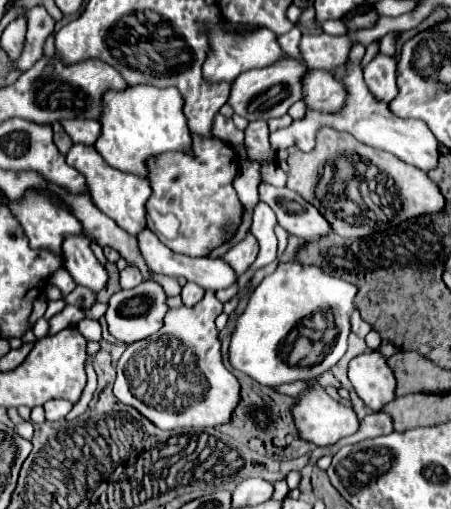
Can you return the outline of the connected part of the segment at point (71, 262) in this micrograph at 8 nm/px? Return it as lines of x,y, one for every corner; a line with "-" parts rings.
64,237
64,267
78,285
92,291
104,289
108,281
108,273
90,249
88,237

